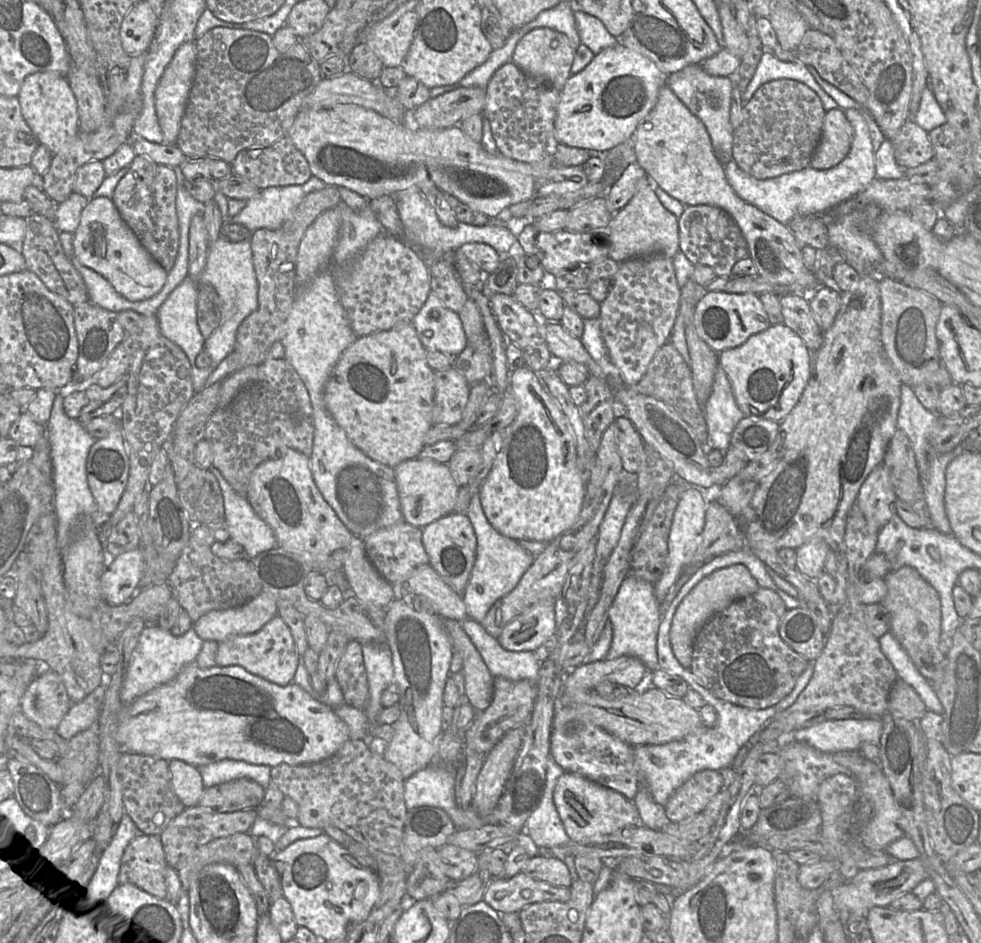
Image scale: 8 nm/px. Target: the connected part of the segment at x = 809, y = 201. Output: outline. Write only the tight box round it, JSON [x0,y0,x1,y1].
[724,114,875,225]

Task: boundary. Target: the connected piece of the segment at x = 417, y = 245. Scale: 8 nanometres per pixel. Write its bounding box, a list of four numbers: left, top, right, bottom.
[394,188,517,265]

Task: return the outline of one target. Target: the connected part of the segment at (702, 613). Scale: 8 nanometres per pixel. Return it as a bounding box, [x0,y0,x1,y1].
[669,564,758,669]

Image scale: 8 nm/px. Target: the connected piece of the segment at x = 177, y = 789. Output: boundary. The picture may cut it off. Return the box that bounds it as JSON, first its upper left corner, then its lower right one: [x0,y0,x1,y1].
[169,760,205,808]

